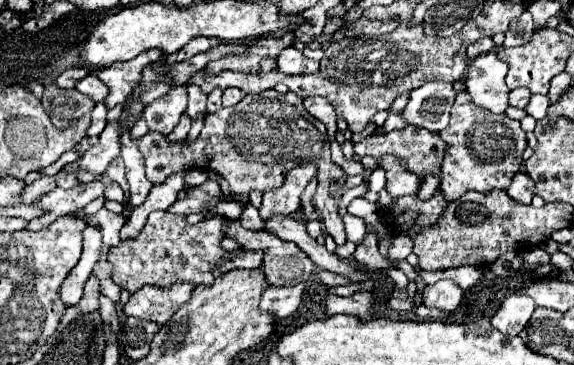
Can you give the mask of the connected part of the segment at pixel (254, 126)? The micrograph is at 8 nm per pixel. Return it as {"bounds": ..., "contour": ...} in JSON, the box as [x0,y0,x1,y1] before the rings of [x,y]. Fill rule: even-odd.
{"bounds":[136,90,346,244],"contour":[[[266,90],[262,94],[246,94],[246,98],[240,100],[240,104],[236,104],[234,108],[220,108],[216,114],[208,114],[204,120],[204,128],[200,132],[200,136],[196,138],[194,144],[168,144],[166,138],[162,134],[156,132],[148,132],[146,136],[142,136],[140,140],[136,140],[140,152],[144,154],[146,160],[146,176],[150,178],[150,182],[160,184],[164,182],[170,174],[180,172],[186,166],[194,166],[194,168],[202,168],[202,170],[212,170],[222,174],[228,184],[230,190],[236,196],[248,194],[250,190],[274,190],[276,186],[280,186],[280,182],[284,182],[284,174],[288,174],[288,170],[292,170],[294,166],[300,164],[316,164],[318,166],[318,188],[314,194],[314,206],[318,208],[320,216],[322,216],[322,224],[324,224],[324,232],[330,234],[336,244],[344,244],[346,242],[346,232],[344,232],[344,222],[340,218],[340,198],[332,196],[330,186],[344,186],[346,184],[346,172],[342,168],[338,168],[332,160],[330,160],[330,140],[326,134],[326,126],[320,124],[316,118],[312,118],[302,104],[302,98],[298,98],[294,92],[286,92],[286,94],[278,94],[276,90]]]}

